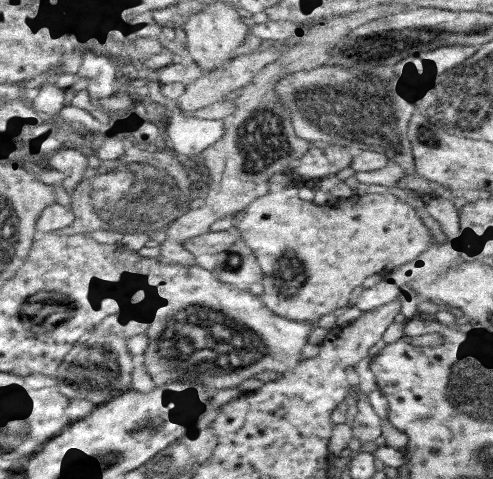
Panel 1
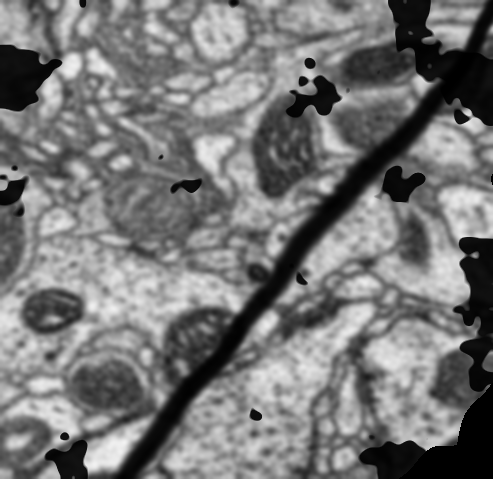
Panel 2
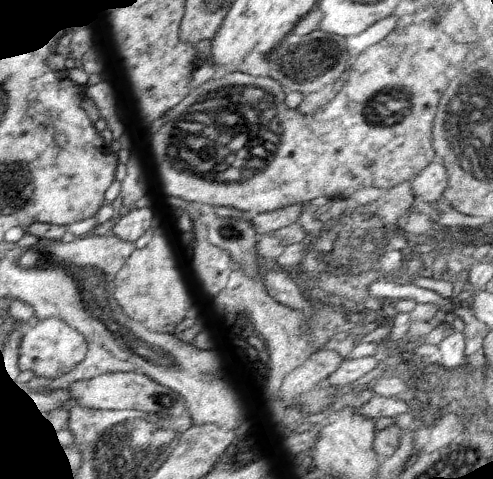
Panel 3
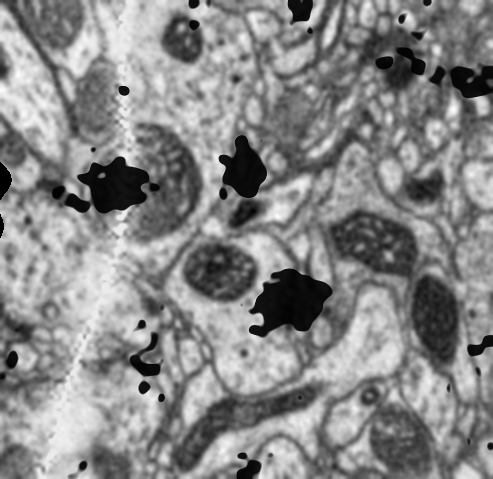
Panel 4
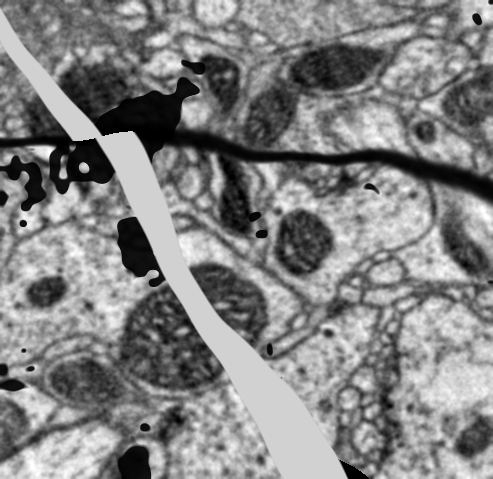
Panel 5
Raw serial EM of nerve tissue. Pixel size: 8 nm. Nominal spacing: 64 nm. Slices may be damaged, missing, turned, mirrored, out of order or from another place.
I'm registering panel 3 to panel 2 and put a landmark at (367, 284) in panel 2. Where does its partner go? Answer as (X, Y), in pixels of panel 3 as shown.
(128, 232)

